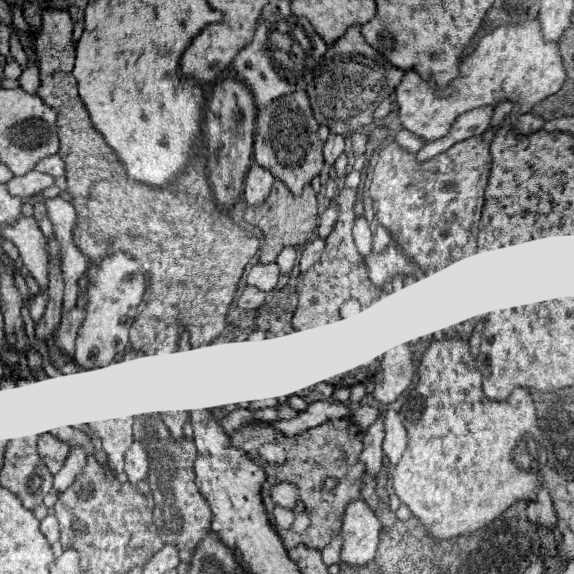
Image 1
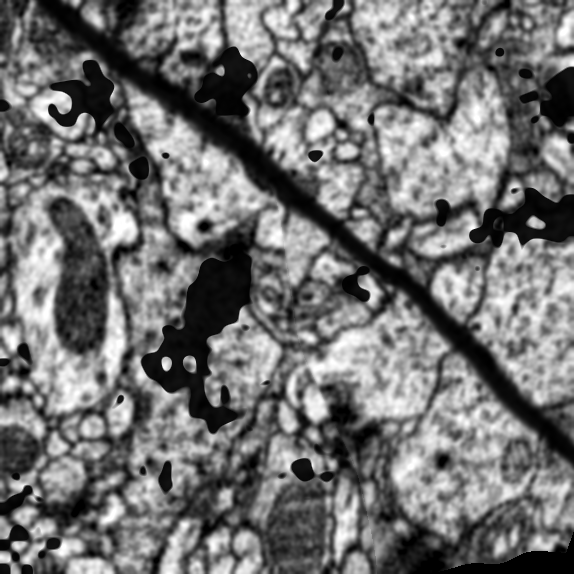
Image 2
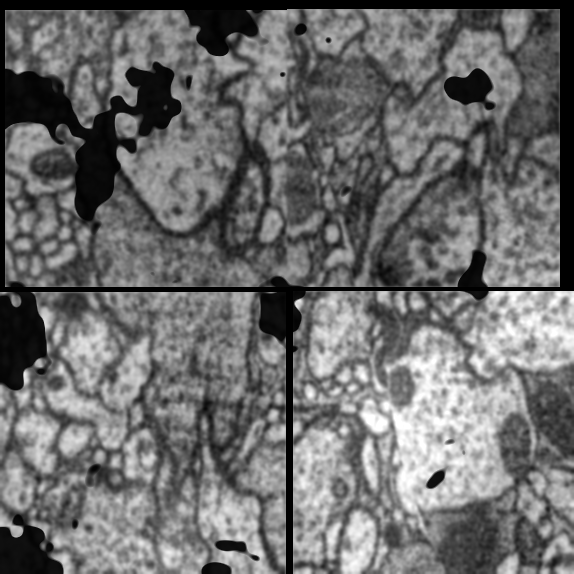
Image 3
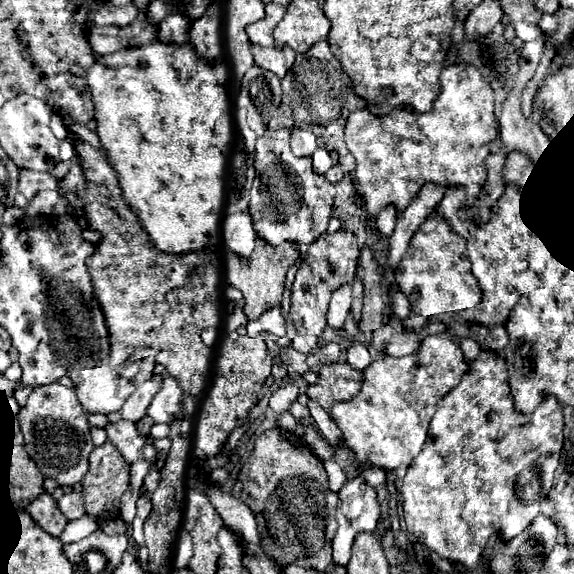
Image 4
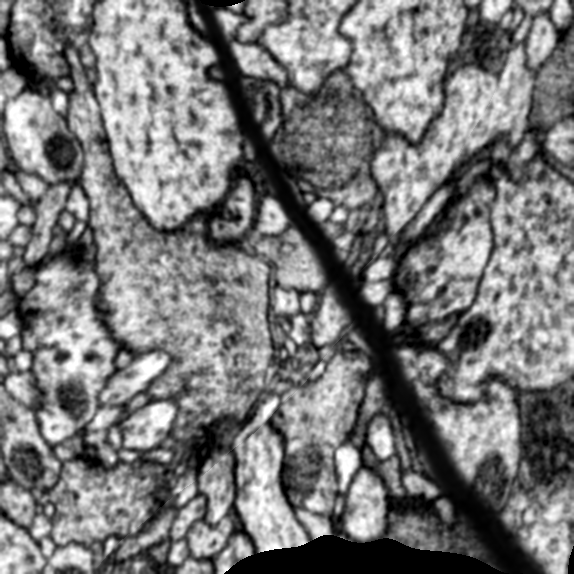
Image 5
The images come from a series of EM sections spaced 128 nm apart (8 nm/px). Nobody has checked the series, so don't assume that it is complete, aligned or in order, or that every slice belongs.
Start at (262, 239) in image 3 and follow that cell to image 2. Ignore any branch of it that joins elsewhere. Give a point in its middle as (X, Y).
(272, 233)

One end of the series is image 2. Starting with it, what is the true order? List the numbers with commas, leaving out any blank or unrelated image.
2, 4, 5, 3, 1

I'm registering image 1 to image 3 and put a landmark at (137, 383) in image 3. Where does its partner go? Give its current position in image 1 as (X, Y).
(118, 344)

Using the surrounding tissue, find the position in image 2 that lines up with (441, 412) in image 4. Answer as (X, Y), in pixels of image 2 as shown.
(445, 356)

